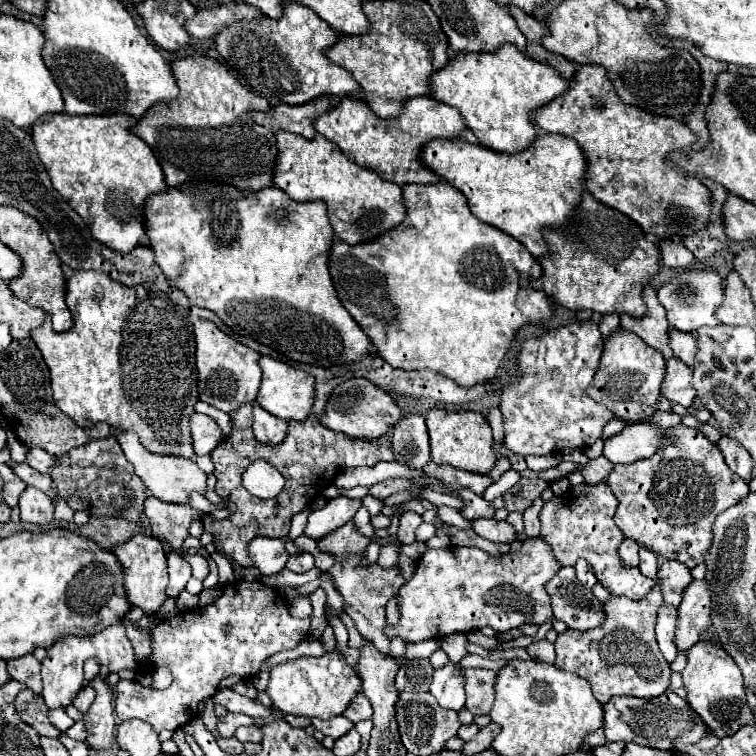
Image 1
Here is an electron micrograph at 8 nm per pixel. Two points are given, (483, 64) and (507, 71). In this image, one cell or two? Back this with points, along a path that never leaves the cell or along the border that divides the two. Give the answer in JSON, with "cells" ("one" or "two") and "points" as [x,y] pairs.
{"cells":"one","points":[[495,68]]}

